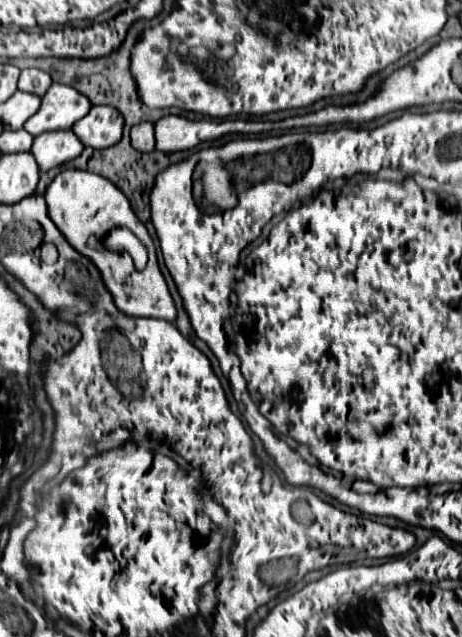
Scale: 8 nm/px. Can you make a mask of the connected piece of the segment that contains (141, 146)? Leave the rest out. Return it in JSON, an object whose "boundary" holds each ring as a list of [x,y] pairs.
{"boundary":[[[139,123],[135,129],[131,129],[131,145],[133,149],[141,153],[155,151],[155,135],[153,135],[153,123]]]}

